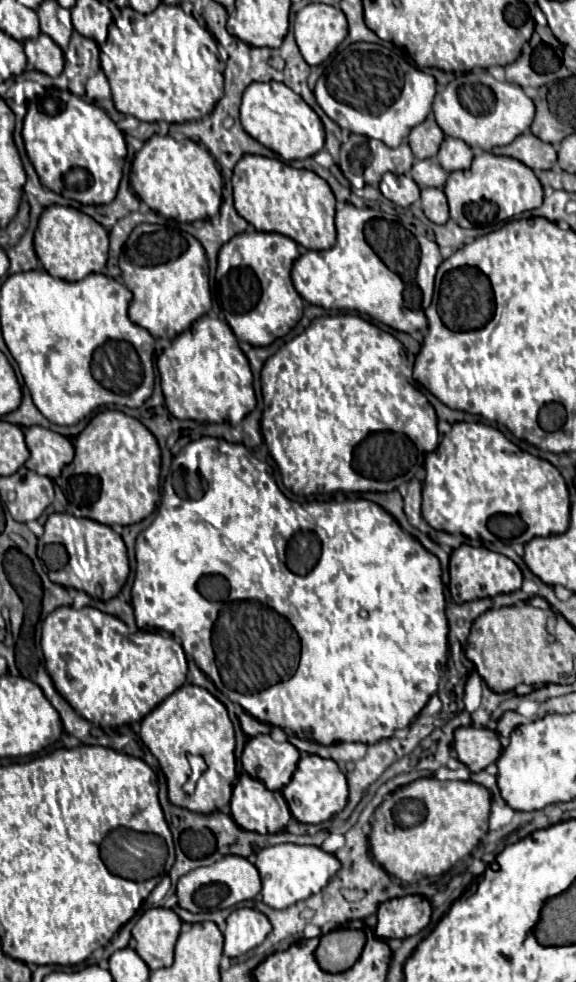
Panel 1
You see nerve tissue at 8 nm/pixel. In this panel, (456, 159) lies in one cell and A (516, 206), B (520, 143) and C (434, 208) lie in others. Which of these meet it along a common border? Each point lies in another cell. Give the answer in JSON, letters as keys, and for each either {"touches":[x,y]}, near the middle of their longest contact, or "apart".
{"A":{"touches":[464,169]},"B":"apart","C":"apart"}

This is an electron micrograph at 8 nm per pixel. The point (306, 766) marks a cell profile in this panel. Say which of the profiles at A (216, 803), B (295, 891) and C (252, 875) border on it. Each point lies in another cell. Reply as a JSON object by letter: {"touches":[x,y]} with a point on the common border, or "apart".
{"A":"apart","B":"apart","C":"apart"}

